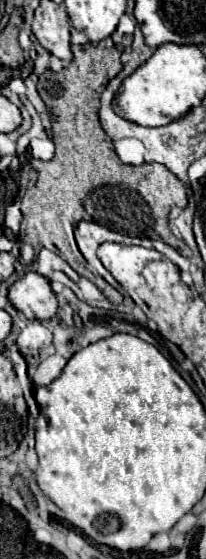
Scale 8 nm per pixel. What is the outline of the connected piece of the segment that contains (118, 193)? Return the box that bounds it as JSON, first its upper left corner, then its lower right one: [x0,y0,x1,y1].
[18,43,190,282]

